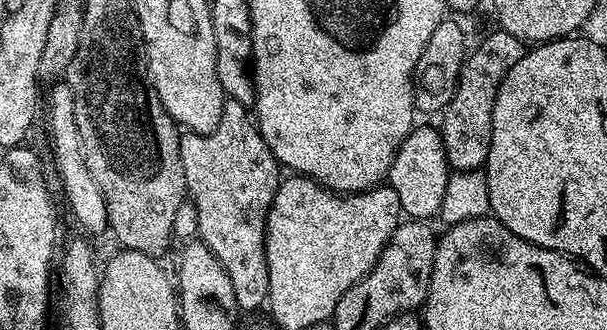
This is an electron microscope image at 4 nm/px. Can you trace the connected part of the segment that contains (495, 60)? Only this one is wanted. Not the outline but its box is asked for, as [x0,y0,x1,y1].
[440,30,523,172]

